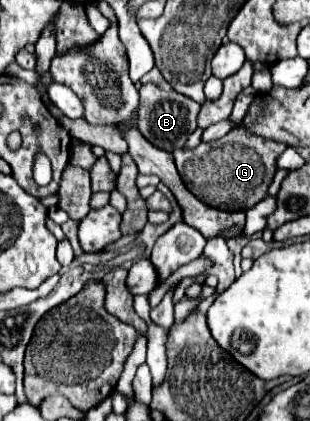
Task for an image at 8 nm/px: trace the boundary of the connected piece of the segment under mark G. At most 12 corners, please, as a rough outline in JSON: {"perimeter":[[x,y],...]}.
{"perimeter":[[233,129],[173,153],[185,187],[251,209],[287,145]]}

